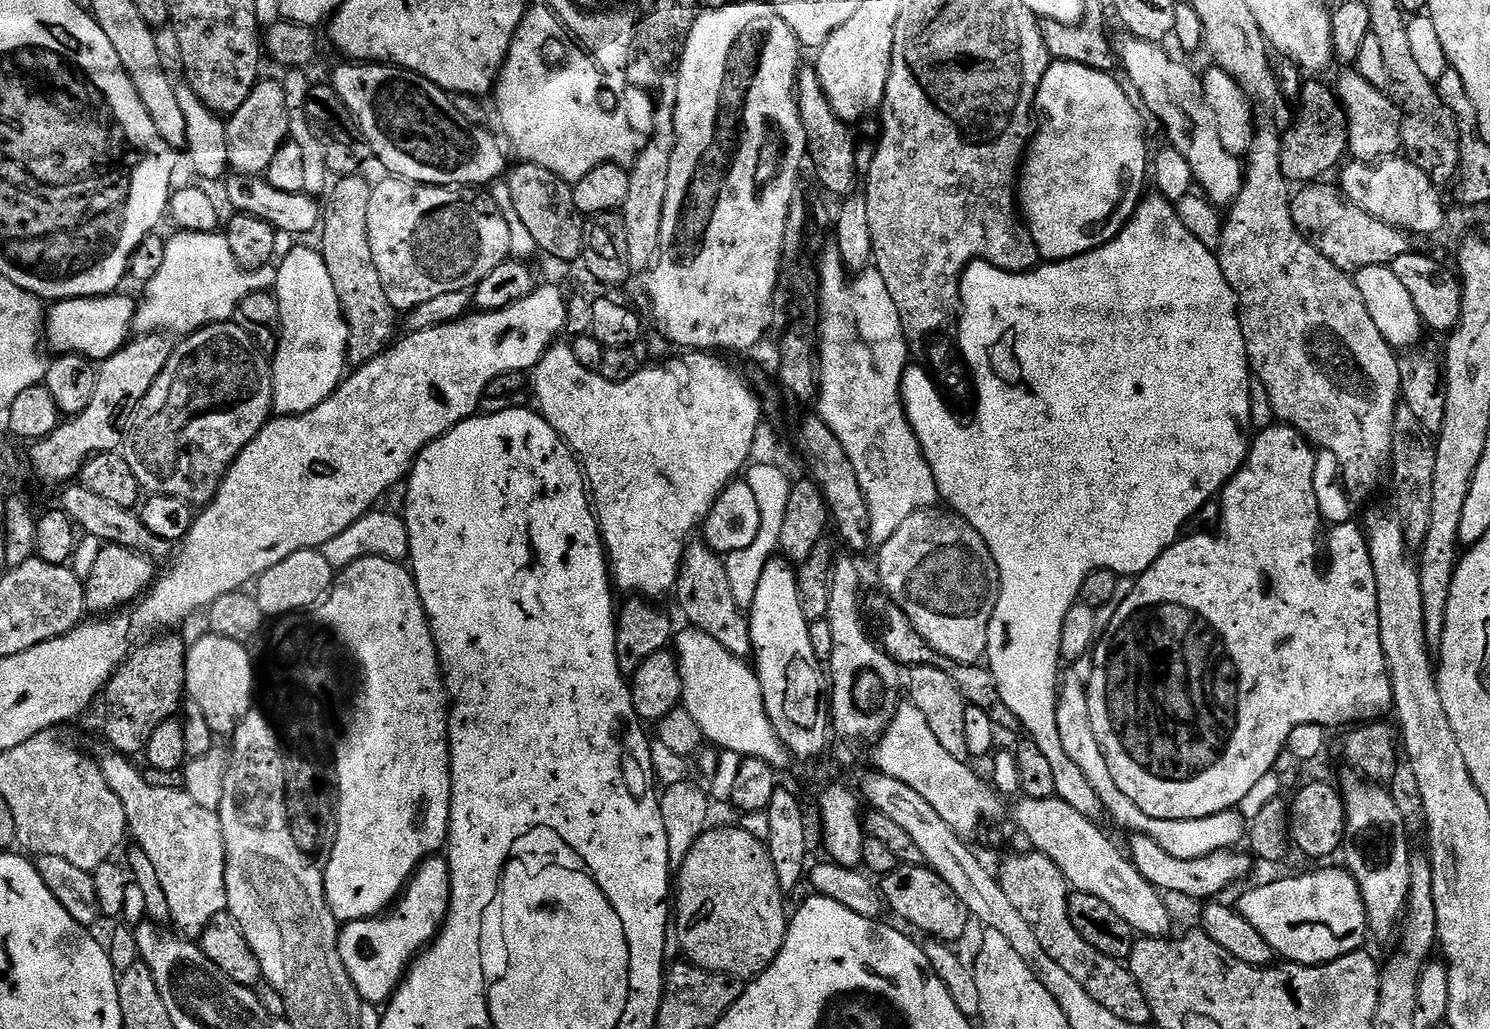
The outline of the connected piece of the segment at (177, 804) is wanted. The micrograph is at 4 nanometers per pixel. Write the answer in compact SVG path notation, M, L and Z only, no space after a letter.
M117 752L109 753L110 754L106 754L103 758L99 759L100 771L102 772L103 777L106 778L107 785L114 790L114 794L118 795L119 801L123 804L123 809L126 810L129 833L132 838L135 838L133 841L137 844L137 847L146 851L147 858L153 863L154 870L157 871L162 890L166 893L166 902L169 903L171 921L173 922L173 925L176 924L180 929L186 930L187 933L185 933L185 935L189 939L199 939L205 929L219 917L217 915L220 912L222 914L227 909L228 904L225 886L225 842L222 839L222 826L219 815L210 810L203 809L202 806L199 806L198 802L194 801L194 798L189 796L188 792L184 791L184 789L156 788L156 786L149 785L143 776L143 771L140 768L137 769L133 765L134 762L129 757L125 757Z

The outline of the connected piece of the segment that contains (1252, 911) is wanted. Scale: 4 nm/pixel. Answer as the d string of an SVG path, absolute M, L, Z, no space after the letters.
M1320 866L1317 872L1308 872L1305 876L1288 876L1285 880L1272 880L1269 884L1260 884L1257 888L1252 888L1238 903L1238 911L1240 917L1246 922L1250 922L1250 926L1254 926L1254 930L1258 930L1258 934L1262 934L1265 942L1272 947L1273 953L1277 957L1283 958L1285 961L1293 964L1329 964L1332 960L1342 958L1351 952L1361 951L1365 947L1364 939L1369 939L1370 933L1368 931L1368 918L1366 916L1366 906L1362 902L1362 894L1358 890L1358 882L1354 882L1354 878L1348 872L1347 867L1340 866L1340 868L1324 868L1328 866Z

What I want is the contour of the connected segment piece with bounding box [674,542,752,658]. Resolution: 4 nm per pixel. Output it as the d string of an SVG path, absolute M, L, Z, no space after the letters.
M703 542L689 543L684 553L684 561L680 563L680 577L676 579L675 596L691 627L710 634L710 638L726 646L730 654L741 658L752 656L748 618L745 609L738 607L734 602L734 594L730 590L730 578L726 578L724 557L719 552Z

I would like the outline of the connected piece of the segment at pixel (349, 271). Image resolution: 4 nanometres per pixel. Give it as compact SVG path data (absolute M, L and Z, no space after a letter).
M360 174L341 176L331 185L330 195L327 197L328 208L326 204L322 212L322 231L319 233L320 244L318 243L318 251L324 256L326 270L330 270L334 290L338 290L338 302L348 323L348 364L352 366L366 364L375 356L385 352L397 335L395 332L398 319L396 307L390 302L390 298L386 298L382 278L378 278L378 266L374 266L374 254L370 254L370 234L366 226L366 217L370 215L370 194L373 185L367 184L362 177Z

